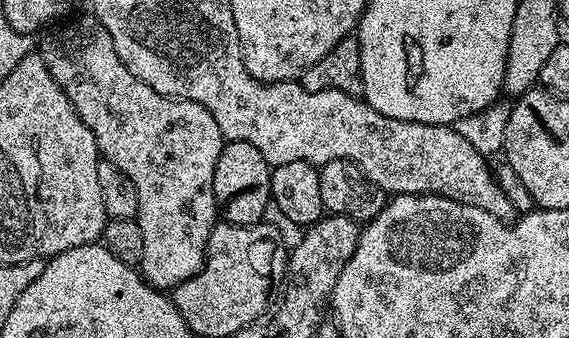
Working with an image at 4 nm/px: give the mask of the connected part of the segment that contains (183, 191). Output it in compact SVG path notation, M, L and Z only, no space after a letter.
M76 16L58 23L40 37L39 55L47 70L51 70L51 78L59 82L71 106L75 106L79 118L83 118L91 134L95 134L98 153L119 166L119 170L123 170L123 174L127 174L135 185L135 194L139 194L139 210L135 219L139 230L143 230L143 258L139 265L141 275L152 288L175 289L187 282L187 278L199 274L205 265L209 235L219 220L217 199L213 193L215 162L227 141L221 135L219 122L215 122L202 104L164 96L135 78L135 74L123 66L119 54L115 54L111 34L107 34L96 16Z

